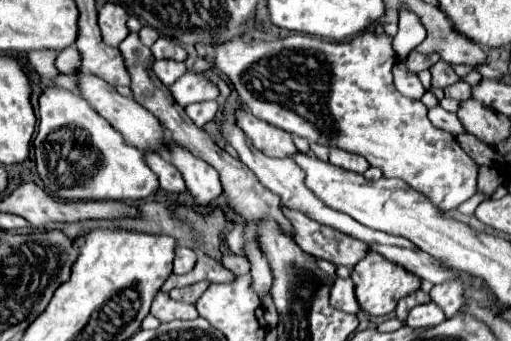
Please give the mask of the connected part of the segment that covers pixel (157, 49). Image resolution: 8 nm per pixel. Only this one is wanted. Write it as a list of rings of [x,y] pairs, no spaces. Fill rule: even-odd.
[[[164,37],[158,39],[158,43],[154,43],[150,47],[154,59],[176,59],[176,61],[184,61],[186,59],[186,53],[180,45],[172,43],[172,41],[166,41]]]

